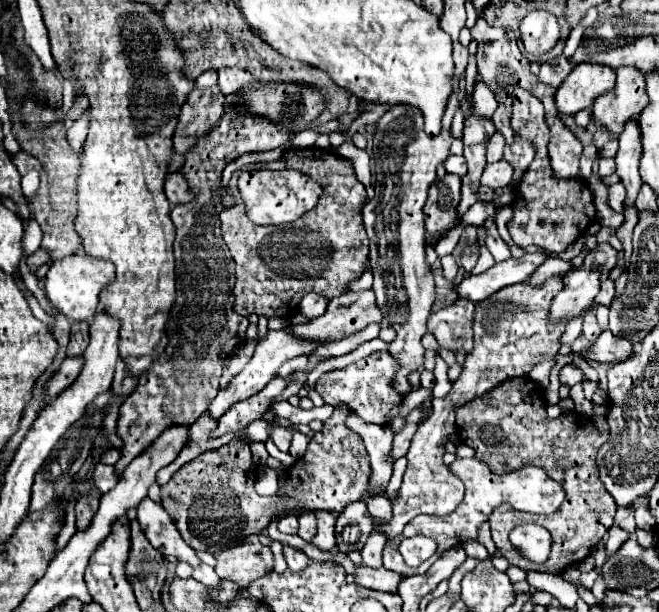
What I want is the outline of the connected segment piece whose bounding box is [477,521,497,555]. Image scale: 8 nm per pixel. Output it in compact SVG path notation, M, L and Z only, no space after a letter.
M488 521L486 522L486 525L482 525L482 529L478 530L477 541L486 547L489 555L493 555L496 553L497 547L492 540L490 525Z

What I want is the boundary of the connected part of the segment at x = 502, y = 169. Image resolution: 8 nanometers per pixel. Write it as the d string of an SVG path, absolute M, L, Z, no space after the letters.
M500 159L496 163L490 163L486 165L484 173L482 173L482 185L488 185L492 189L498 189L498 187L506 187L512 183L512 165L508 165L508 161Z

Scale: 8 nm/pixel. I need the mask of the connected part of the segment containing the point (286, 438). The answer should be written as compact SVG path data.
M274 427L270 439L276 443L276 447L278 447L280 451L286 453L288 447L290 447L290 441L292 441L292 433L290 433L288 429L284 429L284 427Z

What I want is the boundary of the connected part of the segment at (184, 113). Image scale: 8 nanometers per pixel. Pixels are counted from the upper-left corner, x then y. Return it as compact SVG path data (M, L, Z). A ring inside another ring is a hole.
M218 85L206 89L194 87L180 111L180 119L172 135L174 151L186 155L196 139L206 135L206 131L218 123L224 111L224 103L226 97L222 95Z

